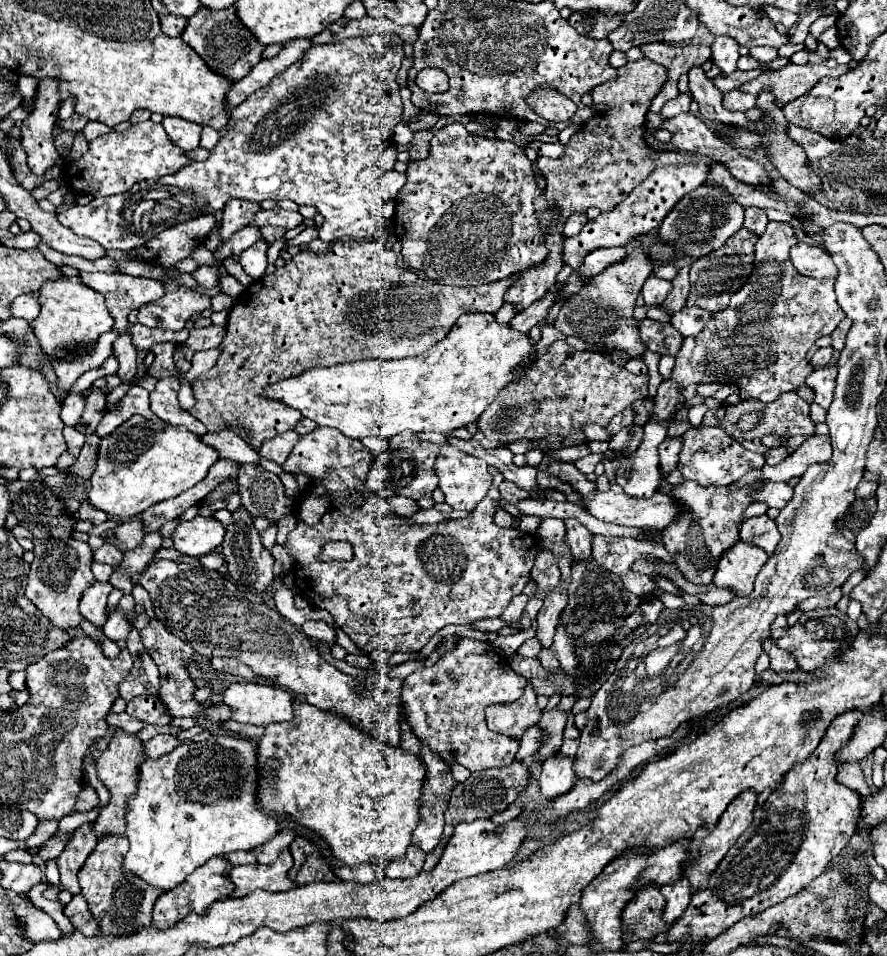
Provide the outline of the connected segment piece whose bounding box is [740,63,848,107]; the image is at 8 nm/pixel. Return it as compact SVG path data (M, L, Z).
M788 63L786 67L782 67L778 71L764 71L760 77L742 83L740 91L756 95L756 93L760 93L760 89L768 87L776 97L776 105L784 107L786 103L808 93L822 77L826 77L826 75L834 77L834 75L842 75L846 71L848 71L846 65L838 65L838 67L830 69L824 63L816 63L816 65Z

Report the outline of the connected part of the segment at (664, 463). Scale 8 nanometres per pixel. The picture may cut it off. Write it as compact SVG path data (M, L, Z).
M668 437L668 439L664 439L660 443L658 453L660 453L660 469L662 469L662 475L666 475L666 473L670 473L670 471L676 469L680 449L682 449L680 437Z

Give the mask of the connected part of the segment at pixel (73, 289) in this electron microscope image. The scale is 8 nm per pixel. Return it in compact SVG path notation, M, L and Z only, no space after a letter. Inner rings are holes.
M62 277L60 281L46 281L40 289L40 315L30 323L42 351L52 361L72 361L72 353L76 349L86 349L94 345L94 341L112 329L114 321L104 305L104 297L94 289L80 283L78 277Z

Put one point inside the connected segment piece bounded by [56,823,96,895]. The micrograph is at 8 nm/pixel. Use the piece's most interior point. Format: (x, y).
(71, 860)

